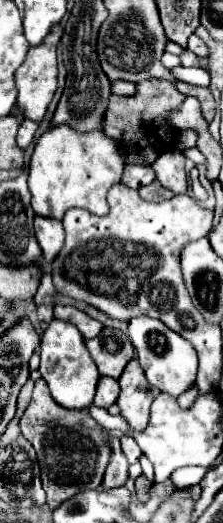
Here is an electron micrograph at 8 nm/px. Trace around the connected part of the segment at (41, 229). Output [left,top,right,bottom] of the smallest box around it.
[35,217,63,263]

